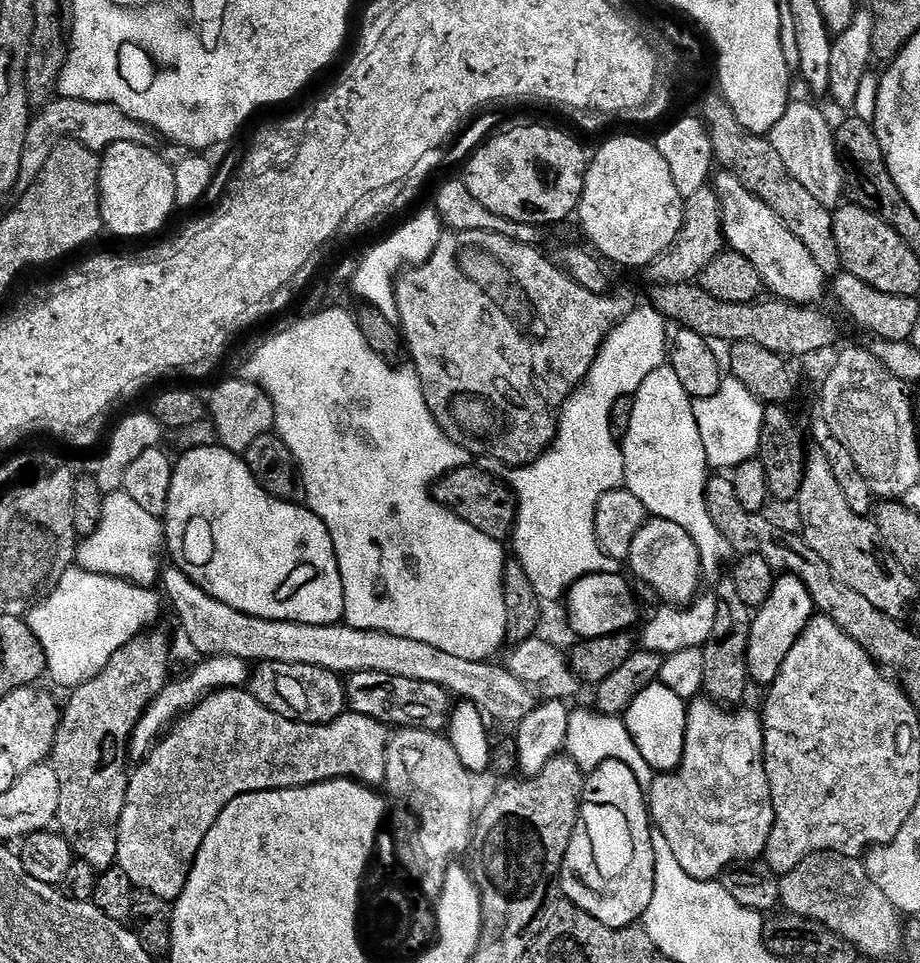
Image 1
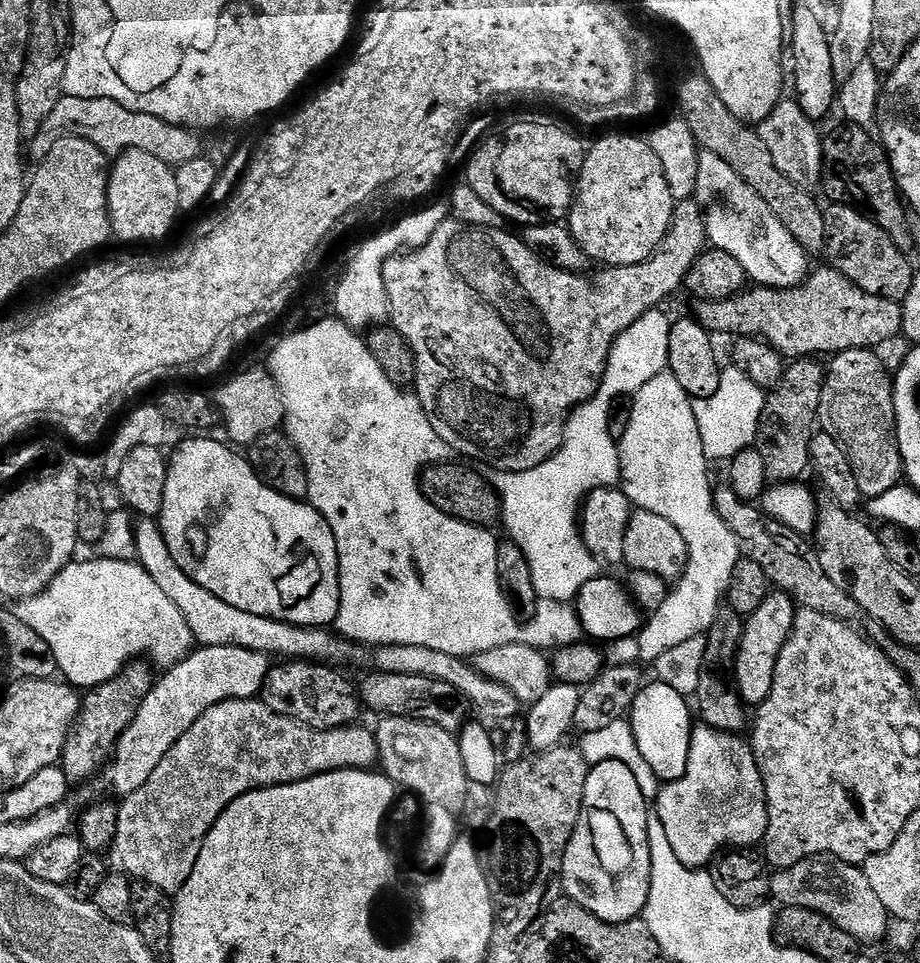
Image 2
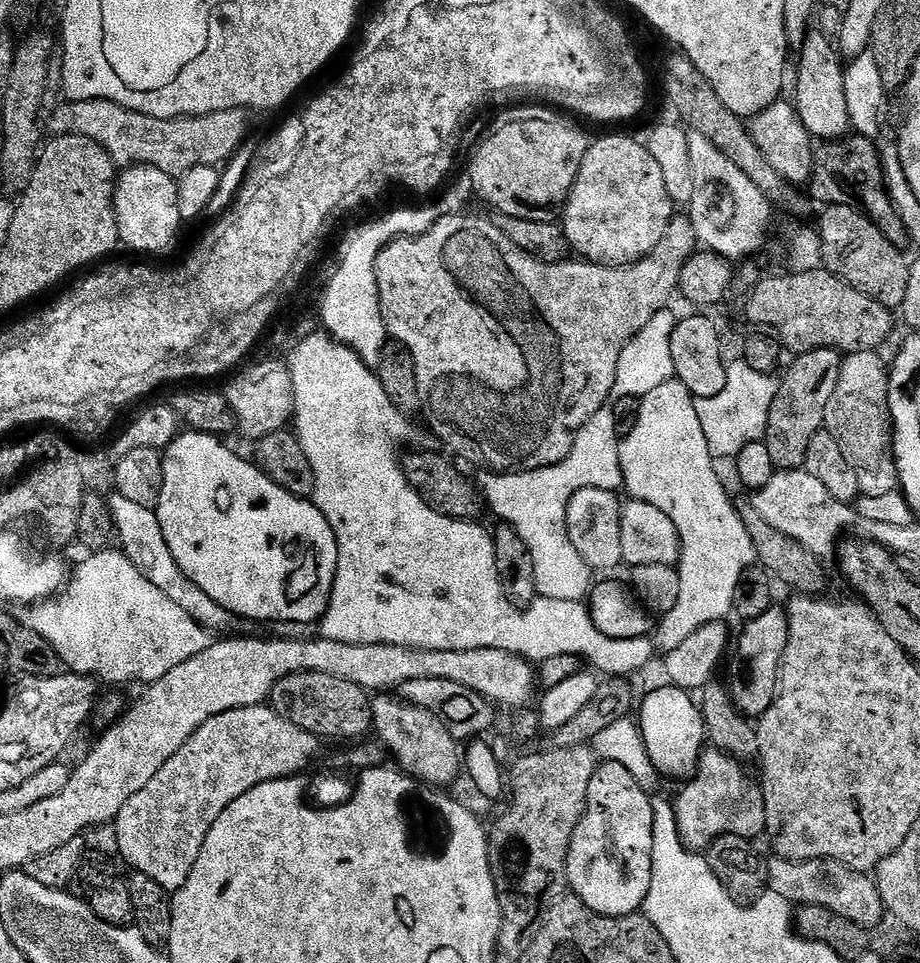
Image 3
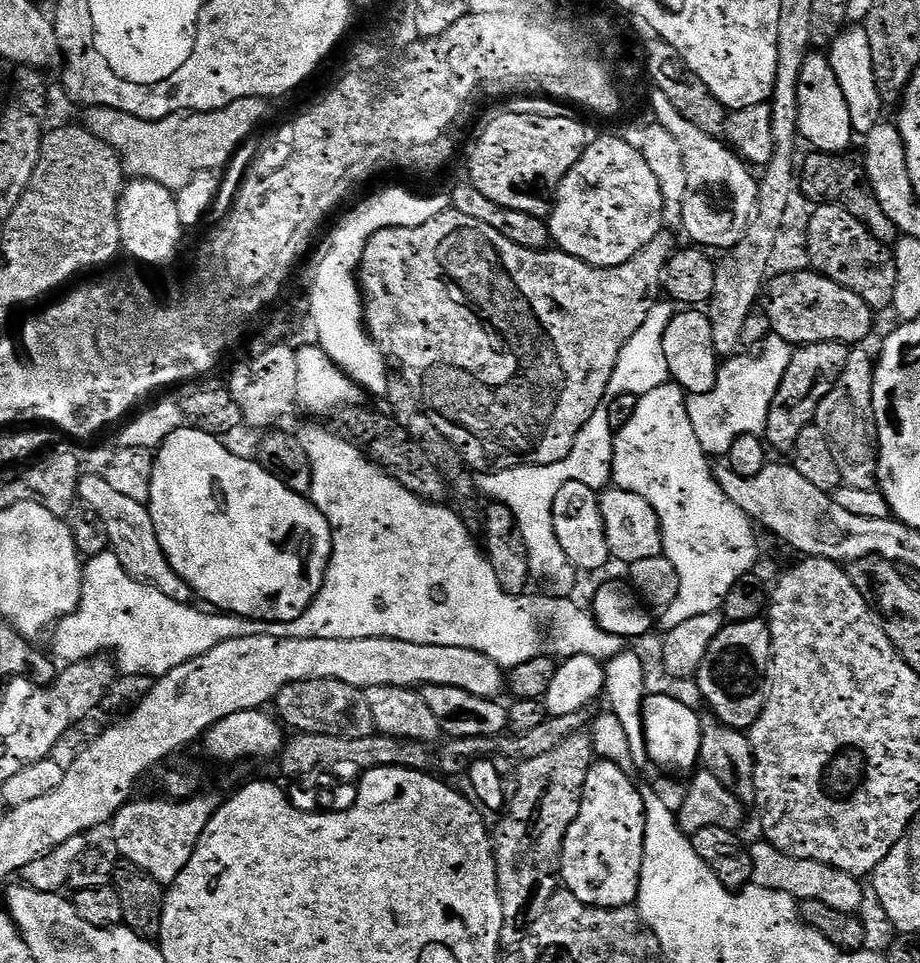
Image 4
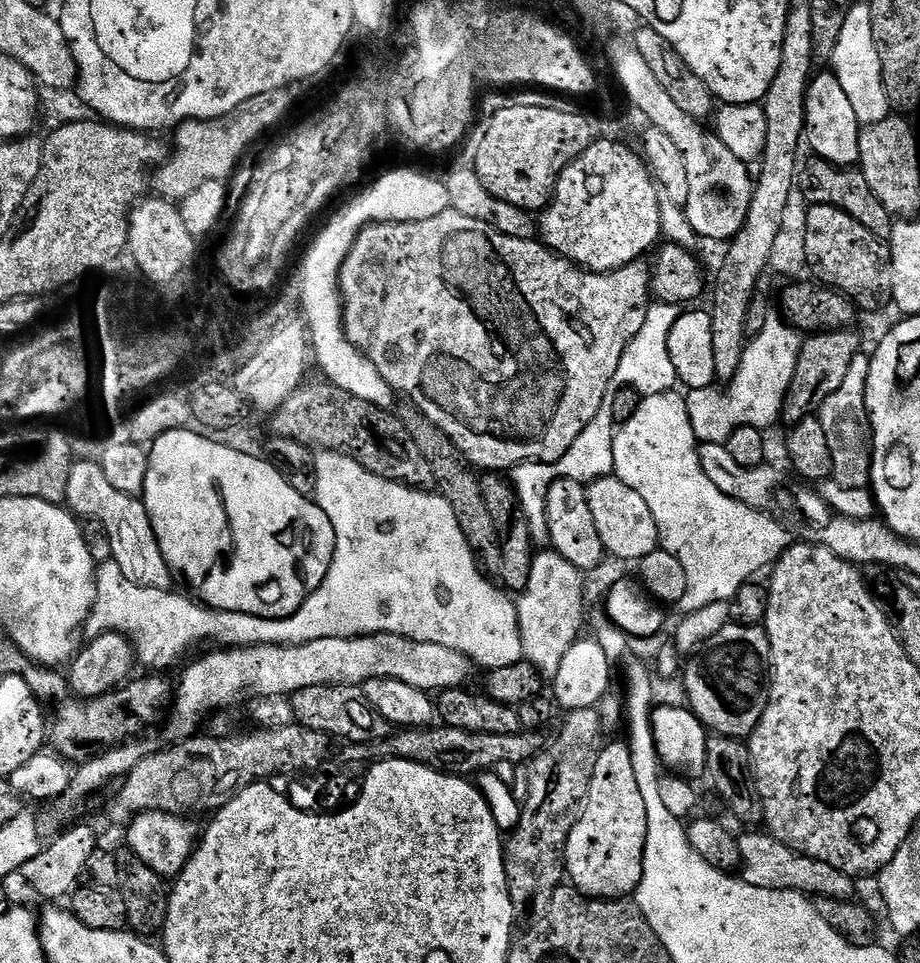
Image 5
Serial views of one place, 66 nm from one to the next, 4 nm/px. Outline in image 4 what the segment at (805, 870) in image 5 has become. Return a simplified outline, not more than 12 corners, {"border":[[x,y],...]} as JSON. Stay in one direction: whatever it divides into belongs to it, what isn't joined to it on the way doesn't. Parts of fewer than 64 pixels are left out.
{"border":[[751,845],[752,884],[859,913],[864,888],[832,864]]}

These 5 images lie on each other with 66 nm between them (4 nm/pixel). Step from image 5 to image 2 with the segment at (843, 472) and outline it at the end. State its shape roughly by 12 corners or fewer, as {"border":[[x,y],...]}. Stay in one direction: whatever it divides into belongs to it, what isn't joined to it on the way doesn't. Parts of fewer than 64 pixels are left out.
{"border":[[875,351],[837,352],[819,423],[861,497],[902,480],[894,383]]}

